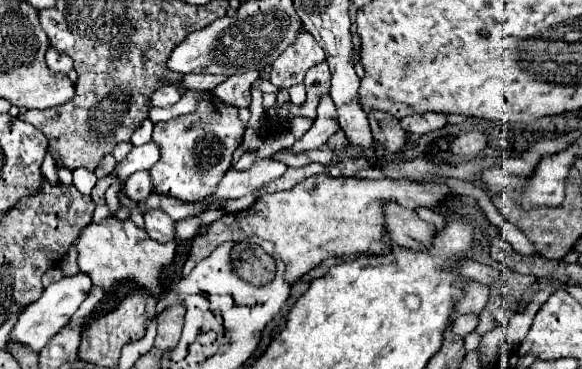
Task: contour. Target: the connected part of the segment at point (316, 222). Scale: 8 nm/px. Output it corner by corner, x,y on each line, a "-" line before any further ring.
318,173
288,191
262,195
254,205
256,209
250,207
240,213
230,213
210,223
204,235
194,237
190,255
184,263
184,275
188,275
196,263
212,253
220,243
254,241
258,237
274,243
278,257
282,257
286,263
286,279
294,283
328,257
368,253
372,241
378,241
386,229
382,215
384,201
400,201
400,205
410,209
420,205
434,207
448,193
452,191
444,183
416,183
408,179
354,179

